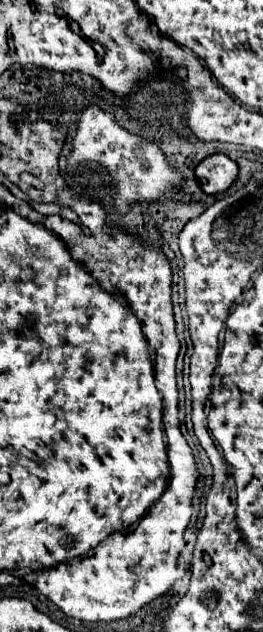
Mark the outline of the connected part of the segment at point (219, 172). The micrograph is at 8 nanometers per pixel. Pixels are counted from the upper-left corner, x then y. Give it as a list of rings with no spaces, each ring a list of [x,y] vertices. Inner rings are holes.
[[[225,154],[207,156],[195,168],[195,176],[207,194],[219,194],[229,190],[231,184],[237,180],[237,174],[239,166]]]

